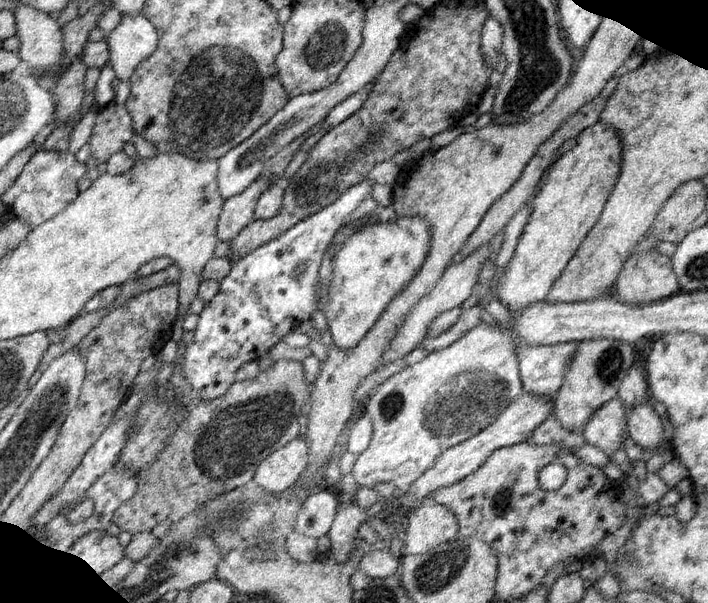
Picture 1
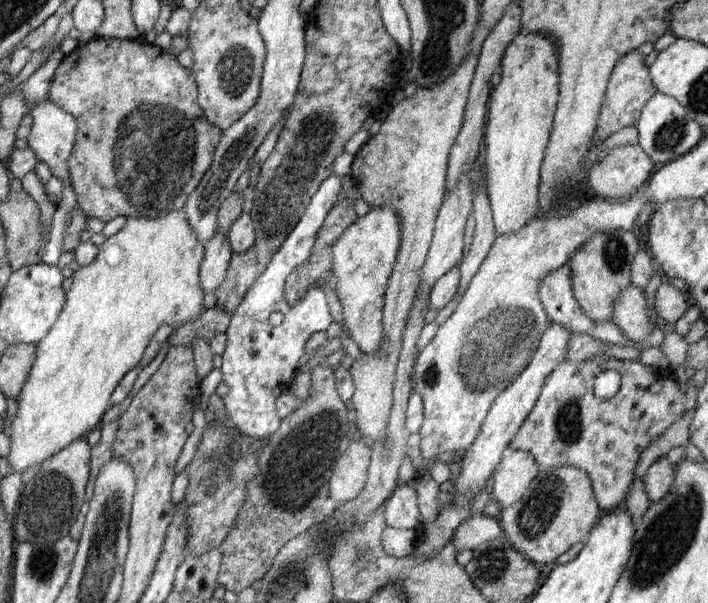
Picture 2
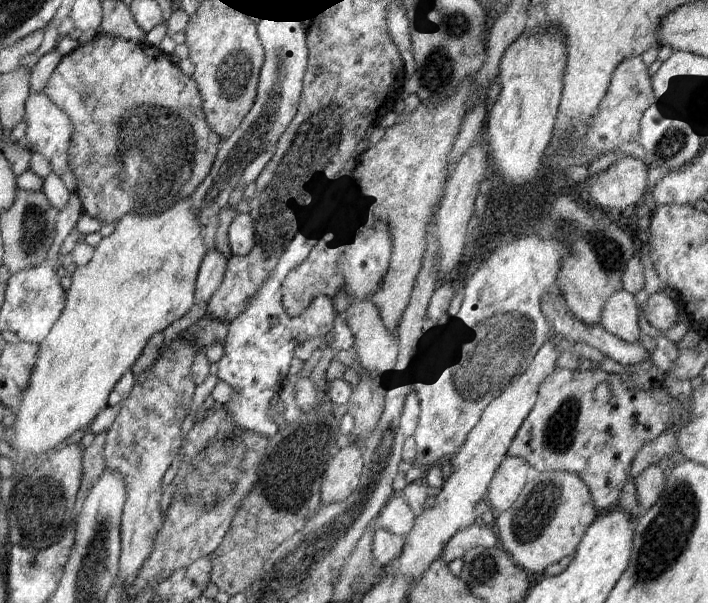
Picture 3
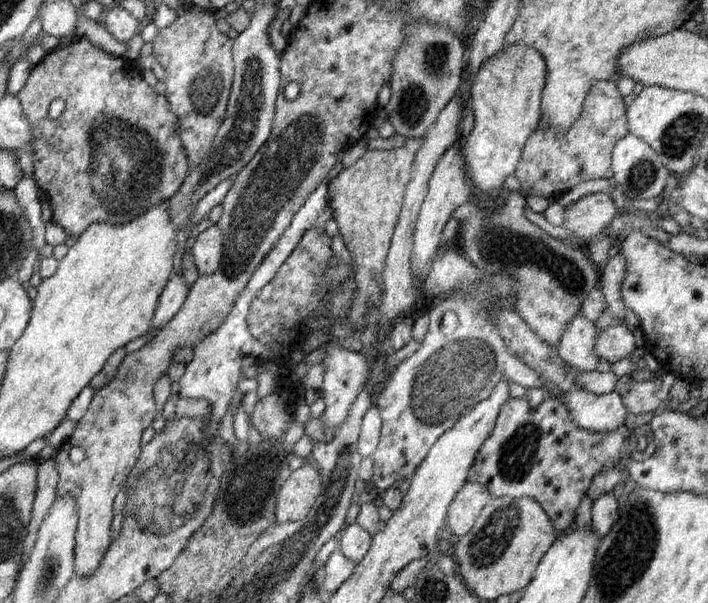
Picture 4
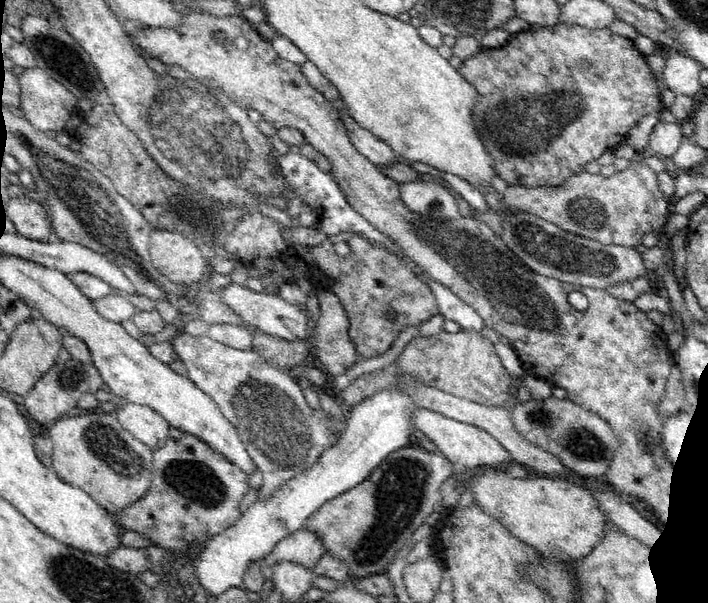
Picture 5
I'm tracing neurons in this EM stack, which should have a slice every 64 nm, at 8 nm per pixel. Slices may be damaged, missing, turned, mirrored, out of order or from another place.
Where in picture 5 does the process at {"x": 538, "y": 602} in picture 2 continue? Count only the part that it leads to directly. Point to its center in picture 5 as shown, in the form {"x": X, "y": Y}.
{"x": 4, "y": 451}

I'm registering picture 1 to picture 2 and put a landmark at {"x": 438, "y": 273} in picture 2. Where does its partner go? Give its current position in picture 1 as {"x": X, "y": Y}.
{"x": 437, "y": 310}

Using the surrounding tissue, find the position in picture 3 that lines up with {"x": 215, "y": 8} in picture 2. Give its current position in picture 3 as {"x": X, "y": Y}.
{"x": 216, "y": 12}

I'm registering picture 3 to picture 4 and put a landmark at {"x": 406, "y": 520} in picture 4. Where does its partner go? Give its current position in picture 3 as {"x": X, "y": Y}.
{"x": 450, "y": 495}

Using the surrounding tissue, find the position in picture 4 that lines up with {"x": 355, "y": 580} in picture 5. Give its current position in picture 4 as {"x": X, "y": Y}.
{"x": 597, "y": 279}

